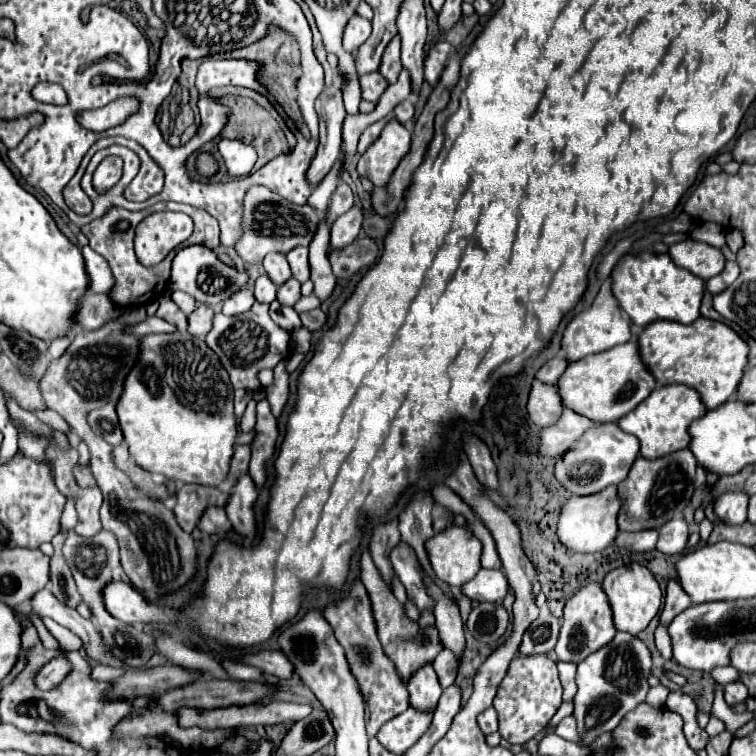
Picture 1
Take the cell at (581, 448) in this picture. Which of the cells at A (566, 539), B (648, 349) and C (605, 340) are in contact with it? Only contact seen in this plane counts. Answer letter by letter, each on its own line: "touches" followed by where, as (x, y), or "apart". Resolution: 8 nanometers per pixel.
A: touches (594, 492)
B: apart
C: apart

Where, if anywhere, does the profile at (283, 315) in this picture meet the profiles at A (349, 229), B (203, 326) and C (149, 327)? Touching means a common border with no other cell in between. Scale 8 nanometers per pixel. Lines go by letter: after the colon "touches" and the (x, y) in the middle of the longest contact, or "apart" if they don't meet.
A: apart
B: apart
C: apart

